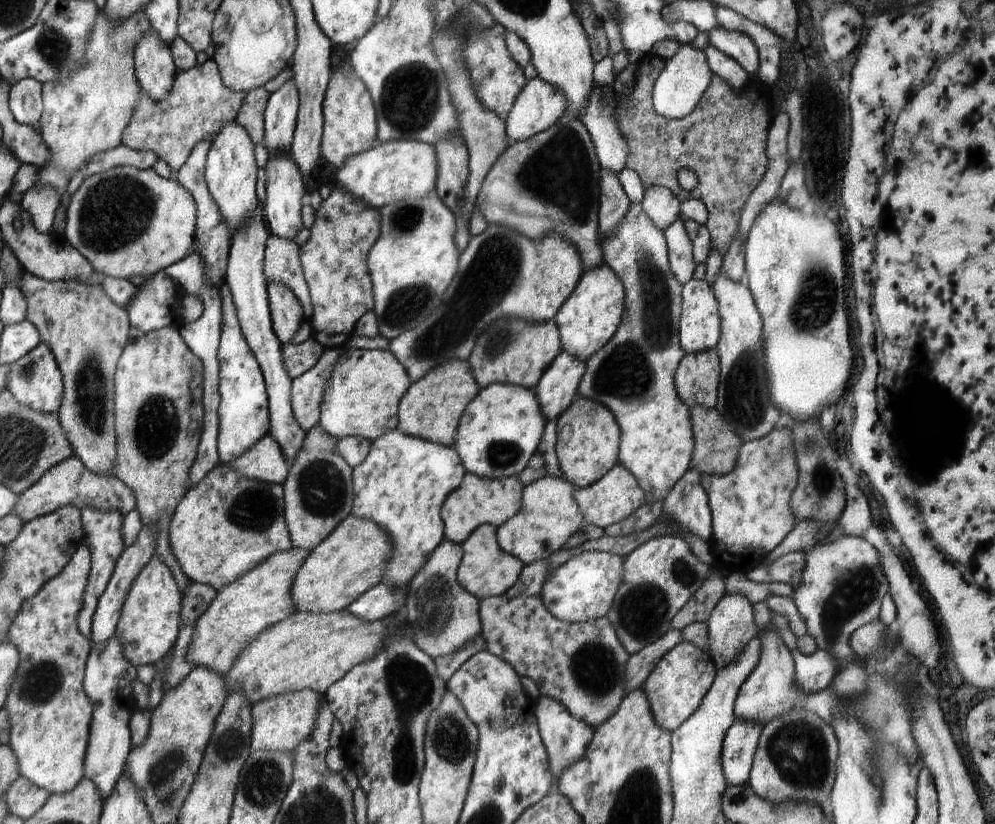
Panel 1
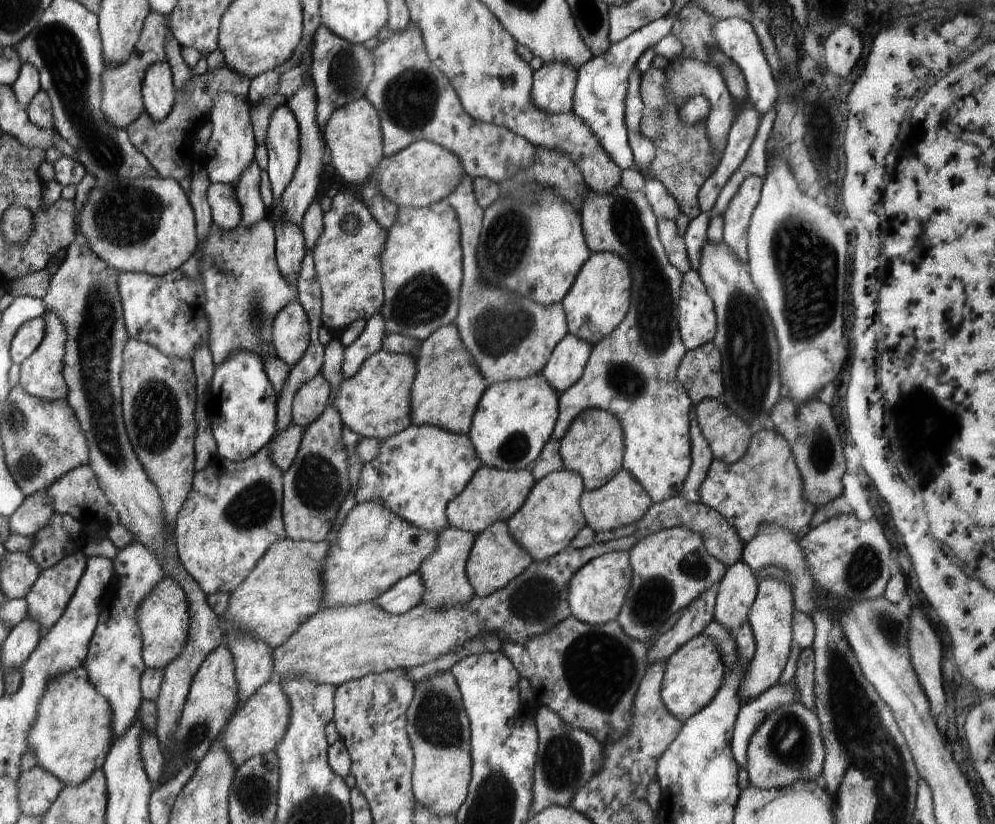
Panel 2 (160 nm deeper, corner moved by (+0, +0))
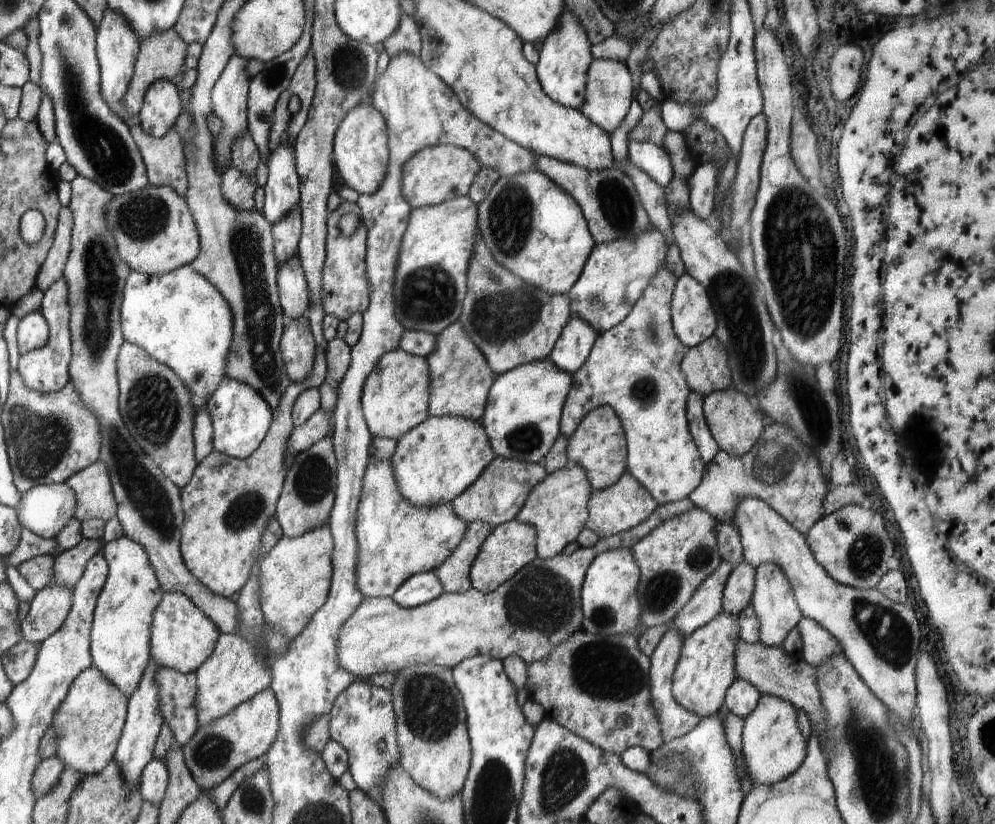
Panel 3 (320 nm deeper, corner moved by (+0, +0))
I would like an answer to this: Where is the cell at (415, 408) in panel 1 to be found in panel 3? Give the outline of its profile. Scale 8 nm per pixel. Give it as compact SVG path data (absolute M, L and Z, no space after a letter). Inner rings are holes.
M459 321L436 335L434 351L426 356L425 360L430 375L428 416L460 416L460 418L480 422L488 400L488 390L496 376L490 370L480 350L468 338Z

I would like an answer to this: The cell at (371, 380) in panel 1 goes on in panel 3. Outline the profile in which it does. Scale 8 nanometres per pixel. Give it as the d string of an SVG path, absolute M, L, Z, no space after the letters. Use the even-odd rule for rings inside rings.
M400 349L382 354L362 388L362 416L370 435L396 441L404 437L404 434L429 418L428 394L430 375L424 358Z

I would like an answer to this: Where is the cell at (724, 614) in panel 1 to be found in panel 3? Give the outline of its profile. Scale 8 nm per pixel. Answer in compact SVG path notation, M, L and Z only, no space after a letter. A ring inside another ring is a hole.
M747 563L735 566L724 584L721 613L738 616L751 604L754 590L755 569Z

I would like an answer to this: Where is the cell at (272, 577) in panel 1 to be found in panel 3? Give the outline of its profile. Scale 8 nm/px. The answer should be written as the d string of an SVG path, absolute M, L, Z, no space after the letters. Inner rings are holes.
M328 525L298 538L282 536L258 564L260 604L265 624L293 640L324 605L332 579L333 540Z

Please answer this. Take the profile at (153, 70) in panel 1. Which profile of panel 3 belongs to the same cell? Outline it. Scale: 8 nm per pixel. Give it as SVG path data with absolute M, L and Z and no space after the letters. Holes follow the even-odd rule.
M160 78L147 91L146 104L136 117L147 134L161 138L175 128L181 113L180 90L172 81Z

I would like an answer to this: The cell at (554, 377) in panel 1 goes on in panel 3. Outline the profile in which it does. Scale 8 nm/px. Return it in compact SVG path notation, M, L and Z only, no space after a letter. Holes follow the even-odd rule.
M570 318L548 360L558 370L574 375L588 359L598 336L582 318Z

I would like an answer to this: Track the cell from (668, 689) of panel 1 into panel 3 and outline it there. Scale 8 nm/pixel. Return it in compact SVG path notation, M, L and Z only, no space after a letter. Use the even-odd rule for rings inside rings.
M721 613L683 640L680 658L672 674L672 698L676 704L700 717L719 711L724 705L726 690L736 680L734 652L740 639L739 631L737 616Z

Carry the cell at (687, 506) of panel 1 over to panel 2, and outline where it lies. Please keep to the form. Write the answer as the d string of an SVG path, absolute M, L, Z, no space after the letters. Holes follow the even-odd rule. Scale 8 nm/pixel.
M695 405L691 406L690 416L691 467L684 481L682 496L691 501L698 501L699 488L701 482L706 478L713 459L713 452L701 433Z

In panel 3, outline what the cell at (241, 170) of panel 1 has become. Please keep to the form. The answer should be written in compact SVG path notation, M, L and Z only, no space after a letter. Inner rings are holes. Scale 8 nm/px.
M234 54L211 91L212 110L216 118L220 118L223 128L222 133L214 138L214 160L216 160L216 168L222 172L231 167L232 148L234 148L232 144L236 142L236 138L240 138L248 131L247 98L251 78L246 74L247 62L238 54Z

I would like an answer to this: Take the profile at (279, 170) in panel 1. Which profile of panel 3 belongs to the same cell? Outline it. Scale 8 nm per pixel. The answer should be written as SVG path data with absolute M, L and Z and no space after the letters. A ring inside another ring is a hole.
M298 254L277 269L277 288L285 322L304 315L310 305L308 282Z

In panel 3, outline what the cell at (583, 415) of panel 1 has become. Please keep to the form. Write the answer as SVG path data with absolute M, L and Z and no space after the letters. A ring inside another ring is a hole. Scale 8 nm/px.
M608 405L600 406L584 416L576 431L568 437L566 456L570 465L578 465L586 472L593 491L612 486L627 471L627 440L616 412Z

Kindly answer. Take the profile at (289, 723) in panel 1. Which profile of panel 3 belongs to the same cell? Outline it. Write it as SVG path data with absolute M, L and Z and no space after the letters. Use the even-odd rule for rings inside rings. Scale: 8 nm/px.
M268 686L218 722L212 722L212 726L199 726L196 734L183 747L186 766L196 785L210 792L225 782L240 766L264 757L276 739L279 720L278 700L274 690Z

